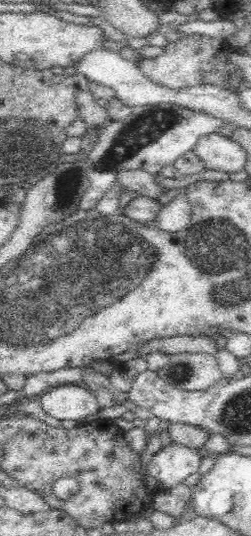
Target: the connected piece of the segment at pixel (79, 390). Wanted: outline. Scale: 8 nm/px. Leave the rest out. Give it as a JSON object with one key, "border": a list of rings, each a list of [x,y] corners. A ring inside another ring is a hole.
{"border":[[[82,384],[58,385],[37,398],[48,416],[61,421],[89,420],[101,409],[96,397]]]}

